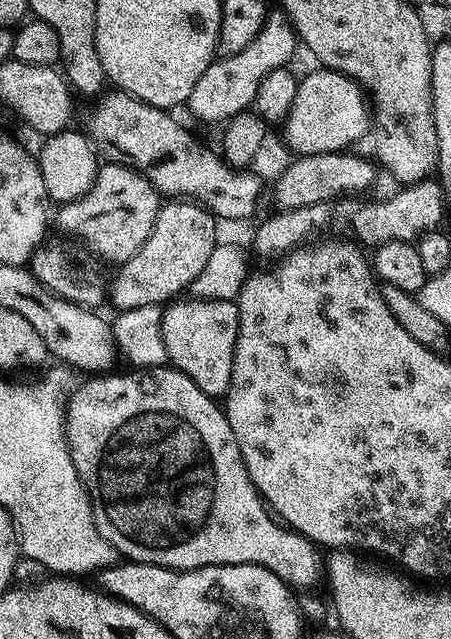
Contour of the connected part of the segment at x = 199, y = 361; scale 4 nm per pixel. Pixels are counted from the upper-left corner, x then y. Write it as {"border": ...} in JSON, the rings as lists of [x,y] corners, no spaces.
{"border":[[[185,297],[170,301],[161,315],[165,357],[176,369],[182,370],[204,394],[217,400],[229,391],[231,384],[231,364],[239,332],[237,303],[214,298]]]}

